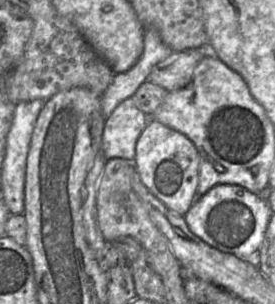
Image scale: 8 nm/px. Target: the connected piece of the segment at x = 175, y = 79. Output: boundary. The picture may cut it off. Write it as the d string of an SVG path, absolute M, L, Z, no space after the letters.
M205 49L173 52L153 67L148 80L166 91L181 89L191 81L195 68L205 55Z

